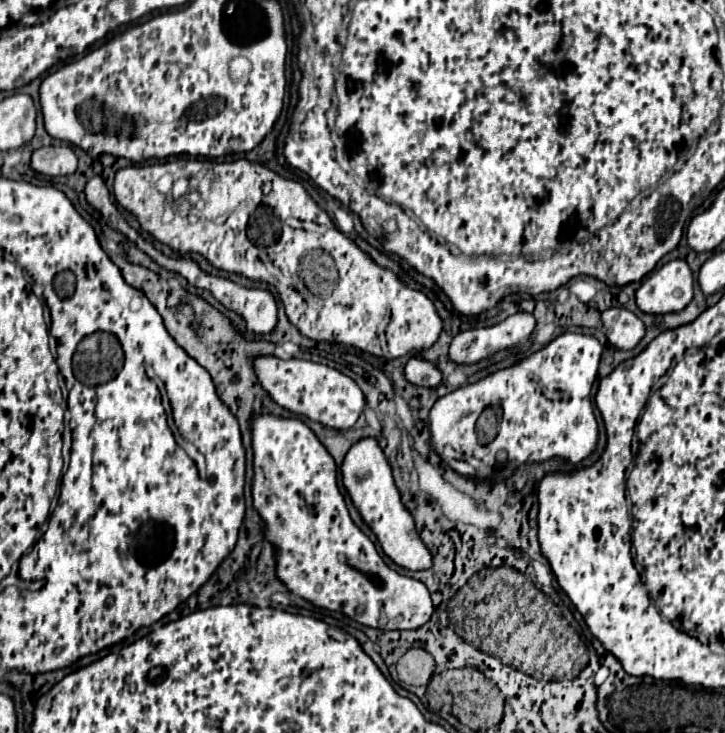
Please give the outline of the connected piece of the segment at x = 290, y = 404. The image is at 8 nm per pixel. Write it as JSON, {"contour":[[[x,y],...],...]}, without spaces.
{"contour":[[[271,355],[255,359],[255,369],[263,389],[273,397],[277,405],[281,405],[283,409],[295,415],[309,417],[325,427],[349,429],[355,425],[355,421],[359,419],[365,407],[365,397],[357,387],[357,383],[347,375],[339,373],[337,369],[311,363],[311,361],[301,361],[301,359],[283,361]]]}

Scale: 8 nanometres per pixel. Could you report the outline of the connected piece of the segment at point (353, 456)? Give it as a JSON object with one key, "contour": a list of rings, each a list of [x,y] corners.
{"contour":[[[361,439],[359,443],[355,443],[349,449],[349,453],[345,455],[341,471],[343,471],[343,483],[351,495],[353,505],[357,507],[359,515],[369,525],[369,529],[375,533],[377,541],[381,543],[383,553],[405,569],[411,569],[411,571],[429,569],[431,553],[419,539],[411,513],[401,503],[399,491],[393,483],[391,467],[389,467],[379,443],[375,439]]]}

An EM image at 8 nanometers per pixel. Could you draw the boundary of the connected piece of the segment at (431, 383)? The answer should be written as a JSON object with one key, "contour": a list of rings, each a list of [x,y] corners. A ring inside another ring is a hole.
{"contour":[[[411,357],[405,365],[405,377],[409,383],[413,385],[419,385],[419,387],[429,387],[429,389],[435,389],[441,385],[441,371],[425,361],[425,359],[419,359],[419,357]]]}

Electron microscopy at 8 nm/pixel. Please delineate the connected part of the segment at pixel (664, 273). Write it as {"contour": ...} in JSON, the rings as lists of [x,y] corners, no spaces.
{"contour":[[[683,259],[669,261],[653,271],[637,289],[637,307],[643,313],[665,315],[683,311],[693,299],[693,273]]]}

